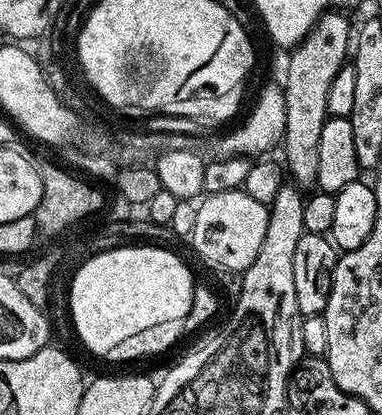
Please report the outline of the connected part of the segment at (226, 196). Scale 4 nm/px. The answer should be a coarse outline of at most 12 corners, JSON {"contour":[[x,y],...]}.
{"contour":[[243,189],[197,203],[193,247],[243,273],[267,237],[268,206]]}

